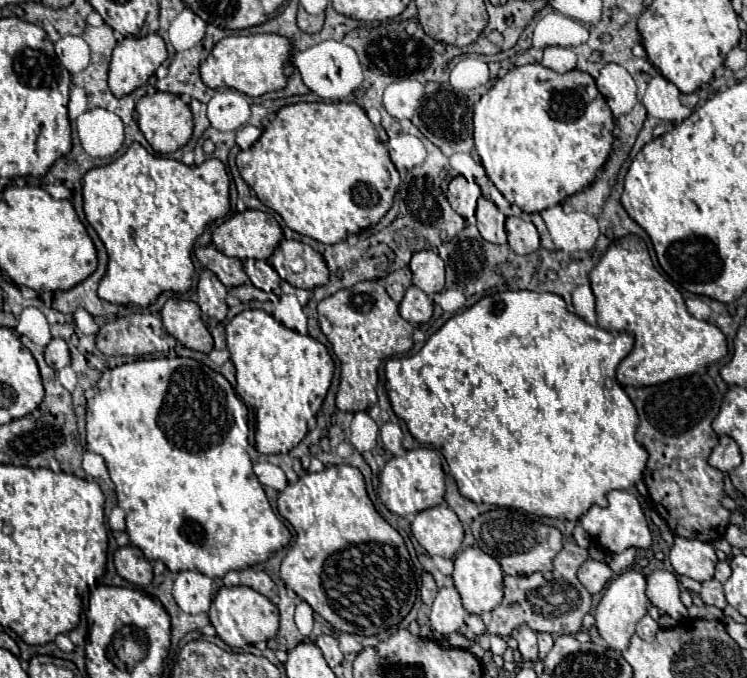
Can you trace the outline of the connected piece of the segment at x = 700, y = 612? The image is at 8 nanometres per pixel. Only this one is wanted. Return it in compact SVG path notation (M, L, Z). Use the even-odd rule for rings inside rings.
M695 606L688 608L688 614L691 618L706 619L706 620L721 620L724 618L723 612L714 606Z

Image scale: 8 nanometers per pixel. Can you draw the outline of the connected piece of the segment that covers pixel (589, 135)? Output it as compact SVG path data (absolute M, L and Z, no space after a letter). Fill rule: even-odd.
M540 63L510 69L474 105L474 145L488 179L524 213L540 213L586 189L614 143L614 115L596 81L580 71L556 73Z

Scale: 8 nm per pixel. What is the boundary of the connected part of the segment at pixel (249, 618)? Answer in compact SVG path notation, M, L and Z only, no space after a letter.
M242 585L218 589L208 615L210 615L210 621L212 621L218 637L230 647L244 647L244 645L254 645L260 641L274 639L278 633L278 623L280 623L278 607L274 603L270 603L258 591L254 591L250 587L242 587Z

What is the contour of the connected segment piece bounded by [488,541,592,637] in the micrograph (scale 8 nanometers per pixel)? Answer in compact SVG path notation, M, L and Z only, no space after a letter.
M566 541L564 549L554 559L554 569L548 573L532 573L522 577L504 577L504 597L492 611L488 633L508 637L518 625L526 623L534 631L548 631L552 635L574 635L582 629L582 619L592 607L592 595L578 581L576 571L588 559L588 551L576 543Z

